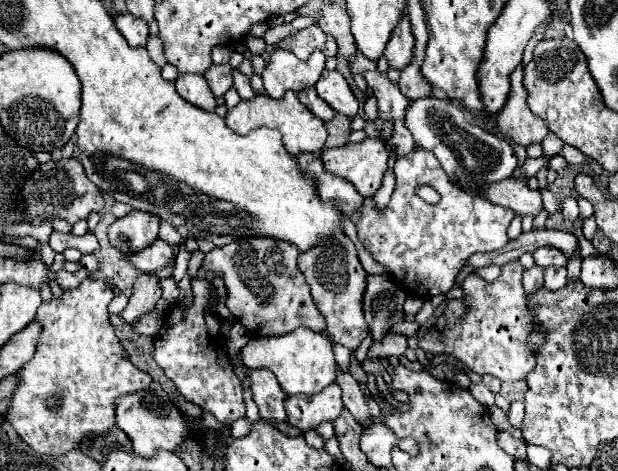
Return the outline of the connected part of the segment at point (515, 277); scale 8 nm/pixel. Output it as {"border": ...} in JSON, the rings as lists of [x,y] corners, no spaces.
{"border":[[[512,261],[510,265],[502,267],[502,273],[494,283],[486,283],[478,275],[468,275],[462,281],[464,299],[454,299],[446,307],[444,333],[440,335],[434,327],[428,327],[426,337],[420,341],[420,347],[434,355],[454,355],[478,375],[490,373],[502,381],[524,379],[534,369],[536,357],[526,345],[526,337],[532,327],[526,313],[522,271],[524,267],[520,265],[520,261]]]}

